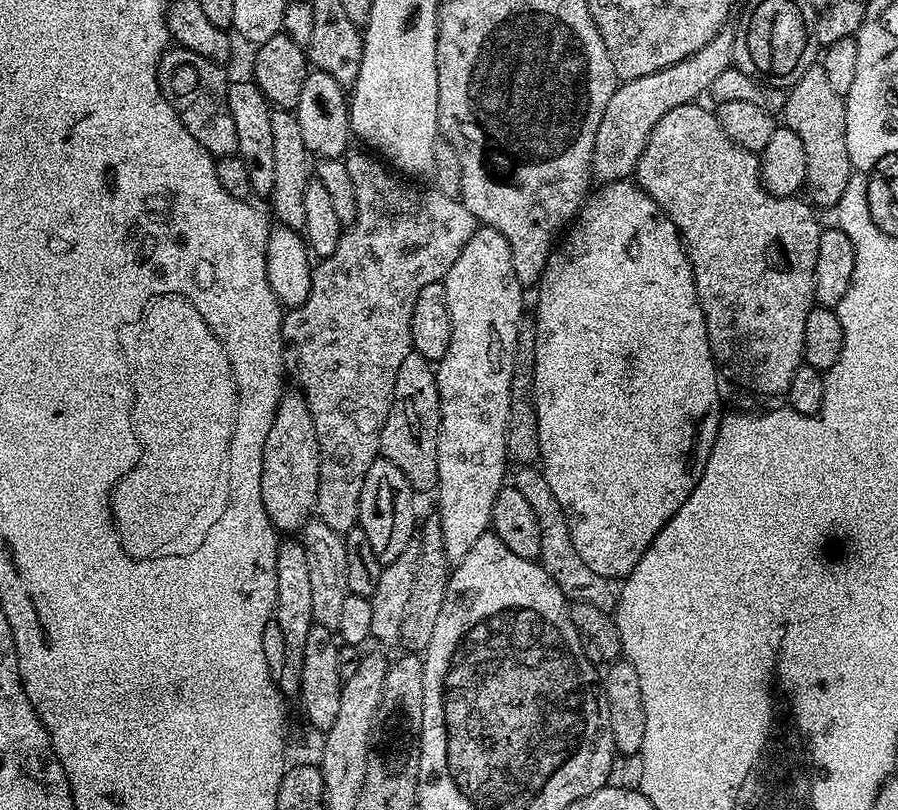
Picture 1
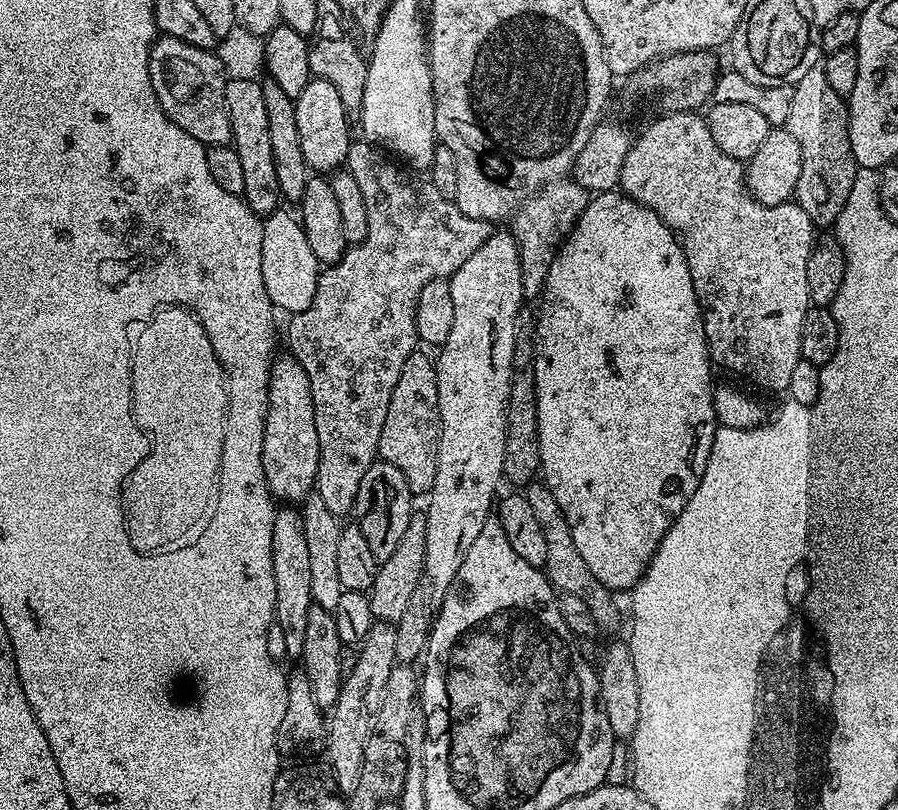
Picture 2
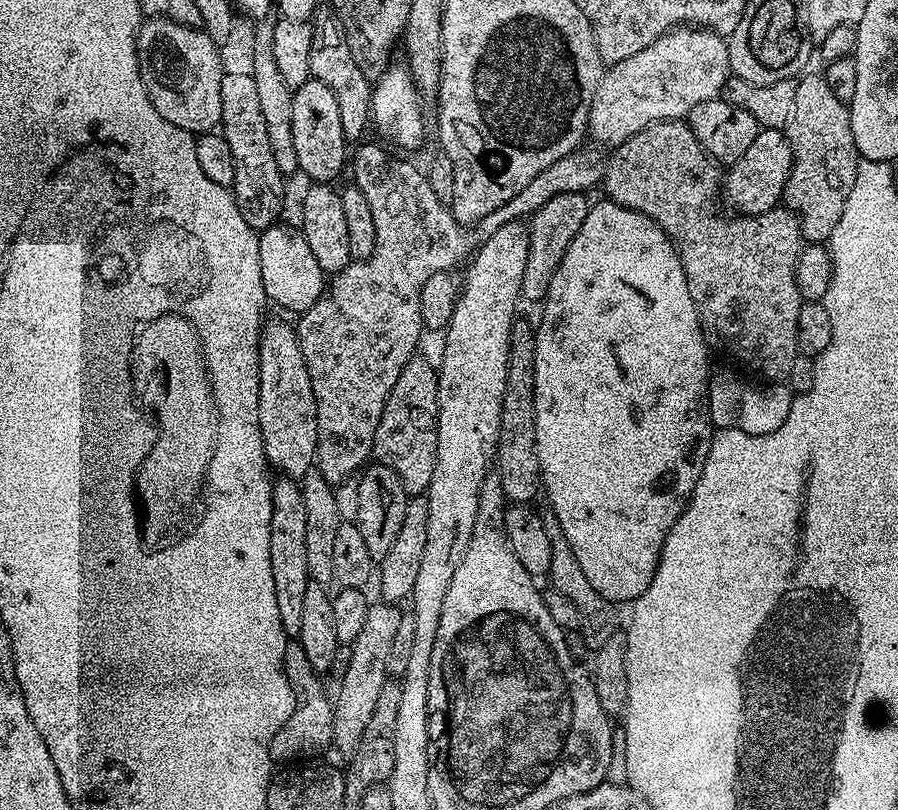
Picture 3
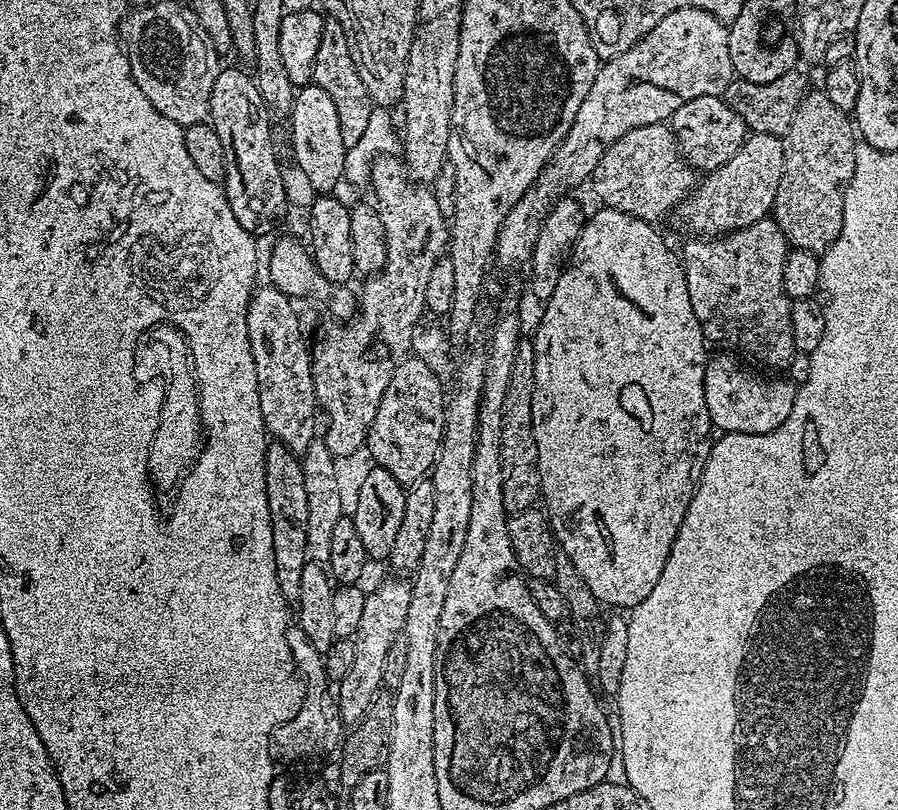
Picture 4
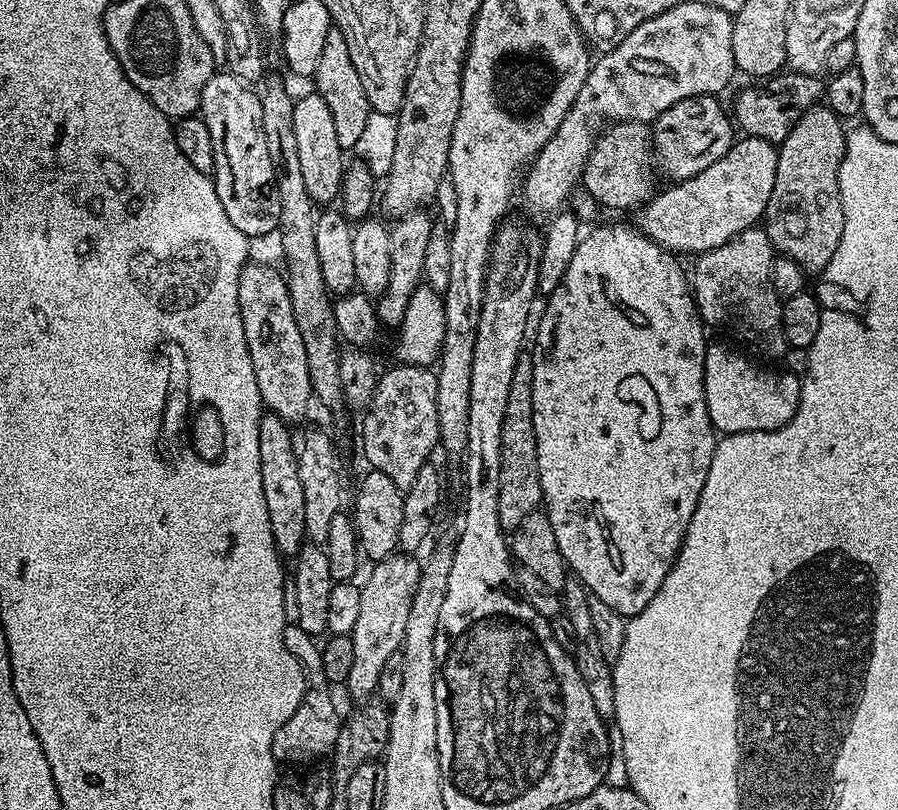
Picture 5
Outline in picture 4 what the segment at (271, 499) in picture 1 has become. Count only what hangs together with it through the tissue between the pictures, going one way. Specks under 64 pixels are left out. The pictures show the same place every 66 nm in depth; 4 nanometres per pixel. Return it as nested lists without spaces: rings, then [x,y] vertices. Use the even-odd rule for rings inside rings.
[[[260,286],[253,291],[246,314],[246,324],[250,330],[250,350],[254,354],[254,362],[258,370],[258,398],[262,406],[262,418],[269,437],[275,443],[286,446],[297,454],[303,454],[310,446],[310,442],[318,436],[318,428],[316,432],[318,405],[312,377],[310,344],[307,339],[304,341],[304,332],[300,329],[299,318],[296,317],[297,305],[279,289],[273,286],[265,287]]]

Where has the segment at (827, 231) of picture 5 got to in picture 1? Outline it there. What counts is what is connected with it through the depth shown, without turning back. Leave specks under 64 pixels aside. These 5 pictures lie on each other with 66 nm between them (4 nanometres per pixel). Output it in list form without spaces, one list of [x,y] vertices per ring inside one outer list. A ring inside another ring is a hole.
[[[813,66],[787,89],[788,97],[782,113],[783,123],[802,138],[806,150],[806,196],[817,209],[835,209],[846,182],[850,182],[854,171],[850,154],[846,150],[846,106],[845,97],[834,94],[822,66]]]

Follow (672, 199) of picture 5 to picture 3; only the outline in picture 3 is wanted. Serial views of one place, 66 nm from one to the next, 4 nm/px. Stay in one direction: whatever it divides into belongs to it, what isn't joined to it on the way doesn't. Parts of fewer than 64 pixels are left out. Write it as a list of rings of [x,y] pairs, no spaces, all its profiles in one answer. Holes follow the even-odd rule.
[[[765,128],[754,138],[754,146],[727,169],[722,180],[722,196],[733,204],[737,213],[757,216],[781,203],[784,187],[792,169],[792,147],[787,135],[778,128]]]

